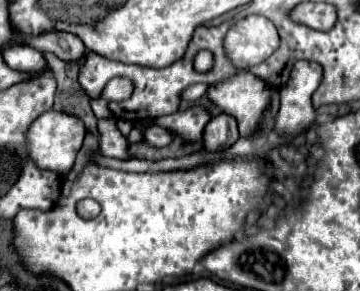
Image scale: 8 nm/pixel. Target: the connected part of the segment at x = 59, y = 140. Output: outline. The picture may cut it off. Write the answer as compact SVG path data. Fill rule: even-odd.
M49 109L31 125L31 129L27 133L31 157L35 159L35 163L41 169L51 169L59 175L65 175L73 167L73 161L77 157L77 151L81 149L85 134L85 126L81 121L77 121L77 117L67 115L67 113L57 113L55 109Z

